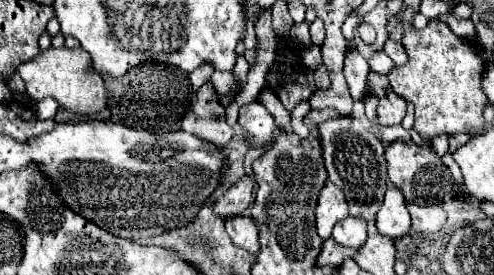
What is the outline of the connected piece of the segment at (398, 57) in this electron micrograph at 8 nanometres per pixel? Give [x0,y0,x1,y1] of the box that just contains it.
[383,38,407,66]

